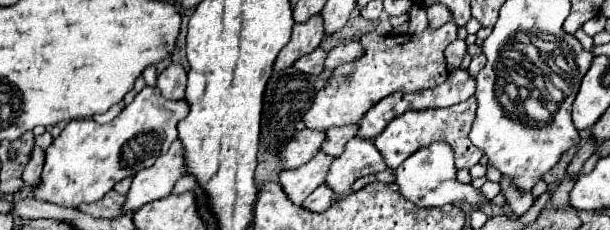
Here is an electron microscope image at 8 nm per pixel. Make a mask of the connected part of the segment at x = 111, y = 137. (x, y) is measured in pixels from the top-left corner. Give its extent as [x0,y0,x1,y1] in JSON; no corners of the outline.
[31,86,189,210]

